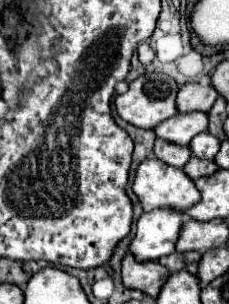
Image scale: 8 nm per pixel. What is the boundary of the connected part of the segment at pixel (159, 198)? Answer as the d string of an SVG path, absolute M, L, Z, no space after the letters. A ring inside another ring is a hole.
M147 157L137 167L133 191L139 197L143 211L153 211L157 207L187 211L199 201L195 181L183 169L167 165L157 157Z

